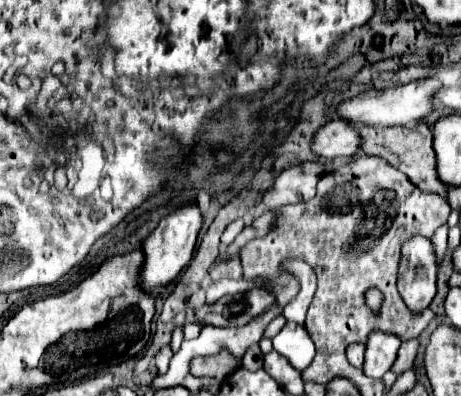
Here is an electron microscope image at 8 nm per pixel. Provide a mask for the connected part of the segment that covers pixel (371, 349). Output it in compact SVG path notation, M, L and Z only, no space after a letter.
M372 330L366 344L366 362L364 362L366 376L382 378L392 368L400 344L402 344L400 338L396 338L394 334Z

